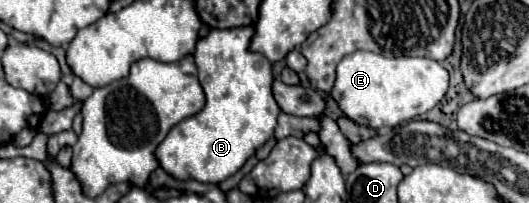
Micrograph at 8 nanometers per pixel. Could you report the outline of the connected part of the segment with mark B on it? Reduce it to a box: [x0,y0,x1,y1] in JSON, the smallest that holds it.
[155,26,279,184]

